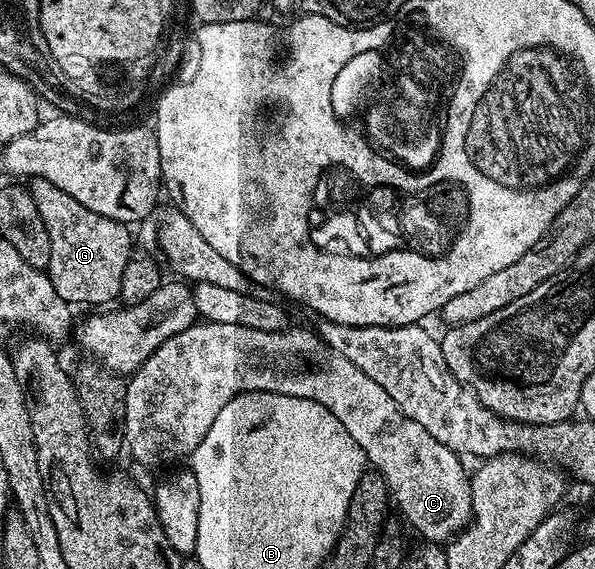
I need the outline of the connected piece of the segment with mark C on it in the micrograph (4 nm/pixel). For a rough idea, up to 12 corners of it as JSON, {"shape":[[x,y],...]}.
{"shape":[[205,320],[125,390],[140,464],[191,457],[245,392],[330,410],[425,541],[472,519],[461,457],[313,329]]}

